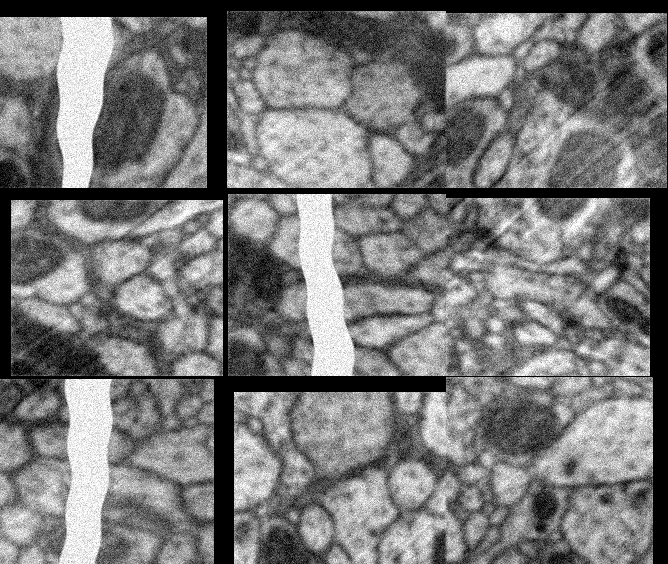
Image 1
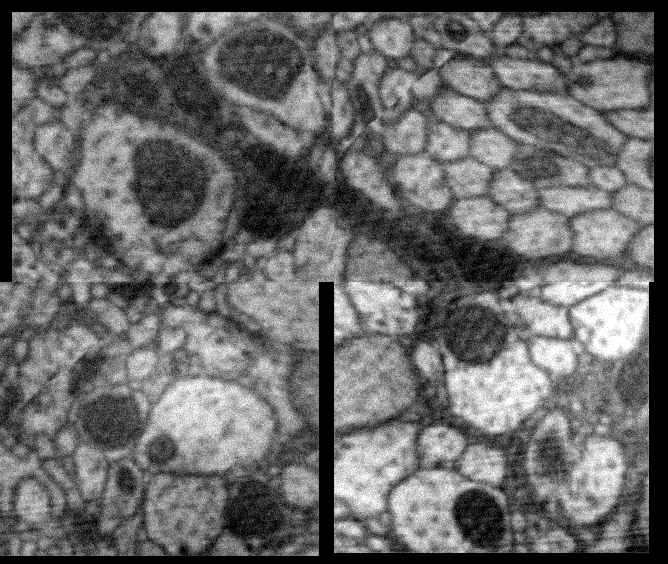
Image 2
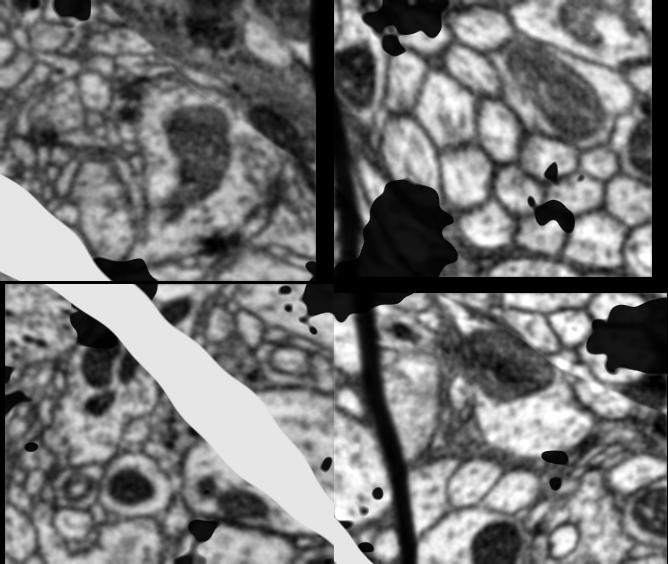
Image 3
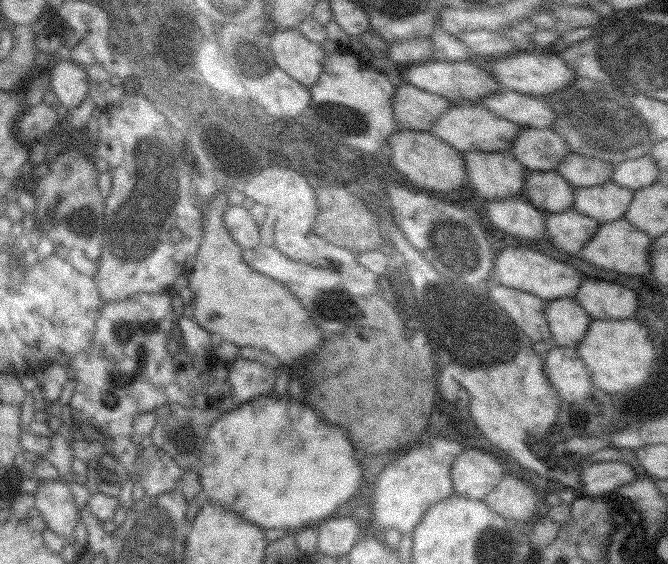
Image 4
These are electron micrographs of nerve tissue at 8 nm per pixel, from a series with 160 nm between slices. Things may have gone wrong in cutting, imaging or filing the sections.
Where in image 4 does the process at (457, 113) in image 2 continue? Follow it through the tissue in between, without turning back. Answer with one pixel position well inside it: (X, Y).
(526, 110)

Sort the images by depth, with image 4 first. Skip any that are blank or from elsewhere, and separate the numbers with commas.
4, 3, 2, 1

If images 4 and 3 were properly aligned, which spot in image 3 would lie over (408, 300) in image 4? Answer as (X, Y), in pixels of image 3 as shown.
(451, 349)

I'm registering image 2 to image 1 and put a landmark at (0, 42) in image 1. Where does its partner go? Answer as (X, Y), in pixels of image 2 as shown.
(463, 398)

